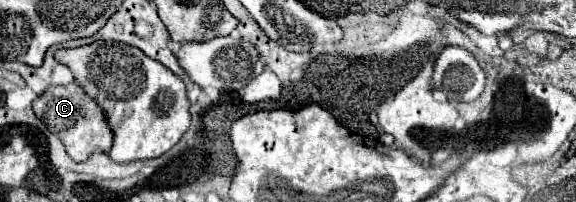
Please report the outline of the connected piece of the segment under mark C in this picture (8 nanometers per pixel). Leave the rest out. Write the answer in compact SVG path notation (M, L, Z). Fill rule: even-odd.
M72 83L66 87L50 87L32 103L32 109L36 117L64 143L68 155L74 161L86 161L96 151L102 153L110 151L112 137L110 137L110 127L102 117L102 109L98 109L98 105L82 93L80 85Z

